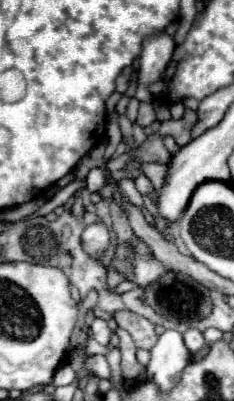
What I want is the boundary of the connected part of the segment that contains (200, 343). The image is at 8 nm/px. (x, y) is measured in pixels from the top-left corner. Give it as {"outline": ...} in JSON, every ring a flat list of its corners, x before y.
{"outline":[[188,329,184,333,184,343,186,343,186,347,188,347,188,351,192,355,198,355,206,345,206,341,204,341,204,337,202,337,202,333,198,329]]}

